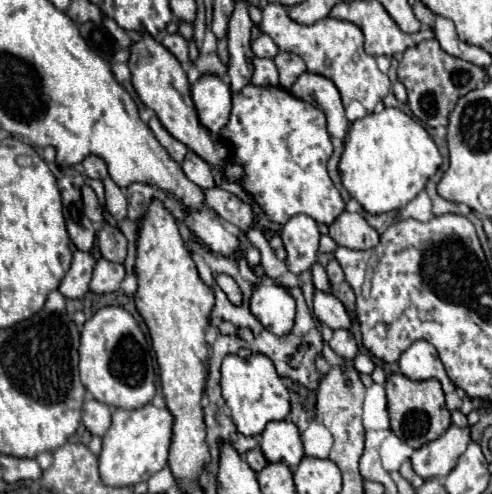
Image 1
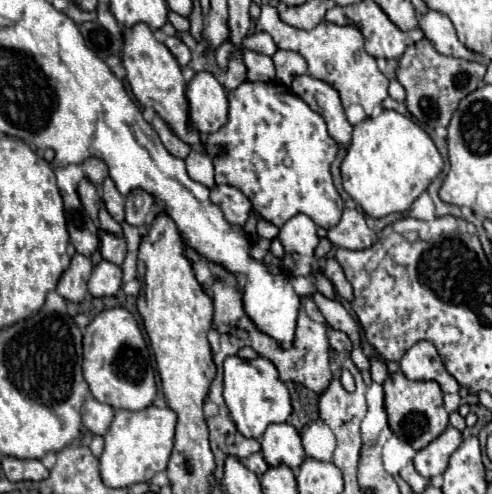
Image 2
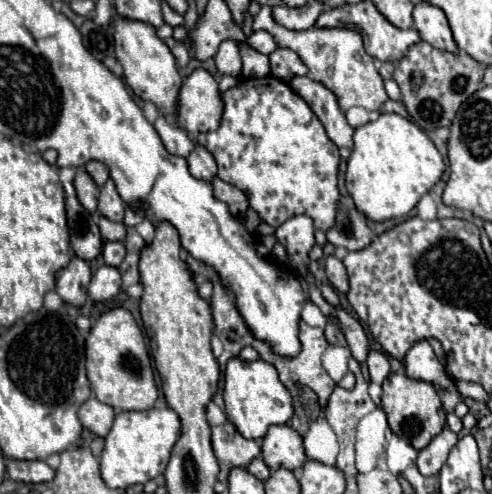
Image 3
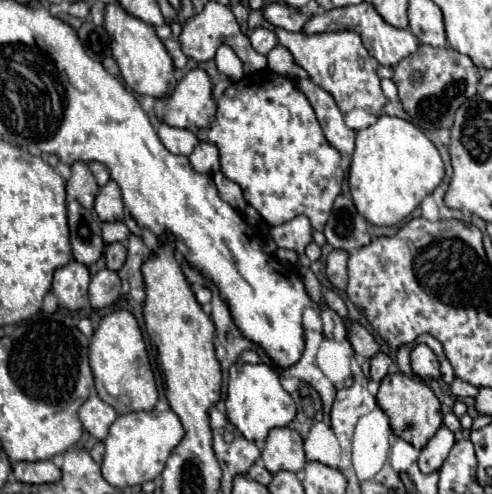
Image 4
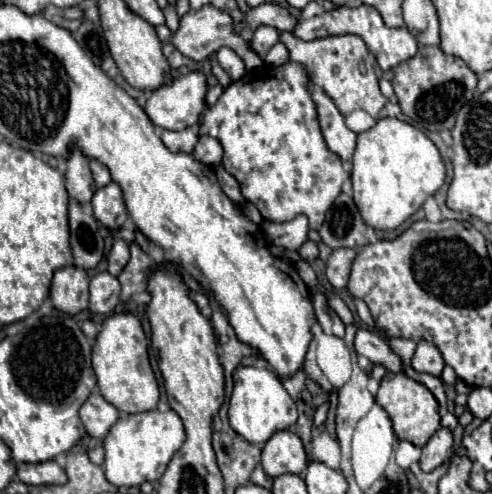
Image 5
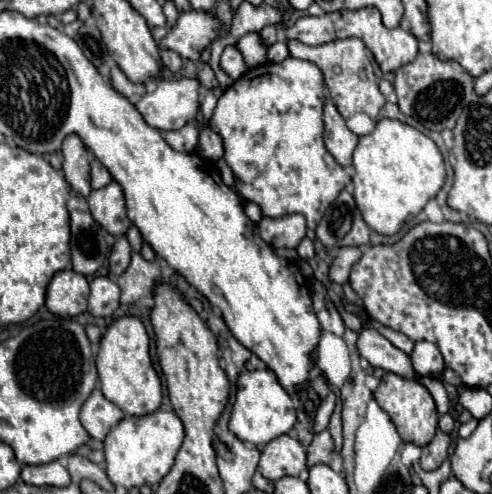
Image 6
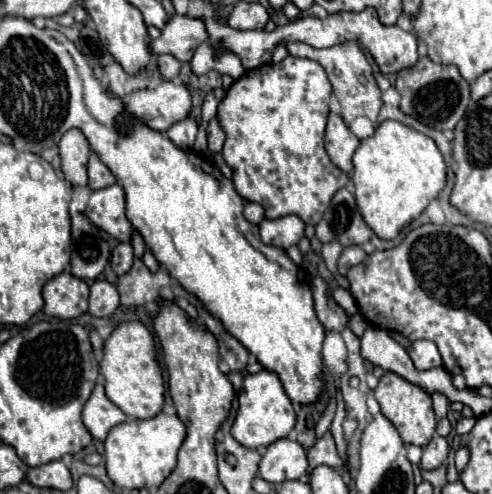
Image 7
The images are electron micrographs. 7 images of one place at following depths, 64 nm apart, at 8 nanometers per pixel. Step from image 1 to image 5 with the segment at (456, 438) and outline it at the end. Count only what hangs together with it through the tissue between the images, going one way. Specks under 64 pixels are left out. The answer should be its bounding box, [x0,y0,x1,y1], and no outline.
[420,428,452,472]

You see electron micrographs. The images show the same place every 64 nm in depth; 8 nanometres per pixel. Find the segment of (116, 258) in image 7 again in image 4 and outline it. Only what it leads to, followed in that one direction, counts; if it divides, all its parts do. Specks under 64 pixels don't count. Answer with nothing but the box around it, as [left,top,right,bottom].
[106,242,126,272]

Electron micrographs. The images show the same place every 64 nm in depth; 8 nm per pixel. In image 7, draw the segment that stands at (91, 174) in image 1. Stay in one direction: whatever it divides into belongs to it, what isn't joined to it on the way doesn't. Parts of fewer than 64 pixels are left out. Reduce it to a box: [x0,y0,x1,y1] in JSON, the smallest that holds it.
[88,152,116,190]

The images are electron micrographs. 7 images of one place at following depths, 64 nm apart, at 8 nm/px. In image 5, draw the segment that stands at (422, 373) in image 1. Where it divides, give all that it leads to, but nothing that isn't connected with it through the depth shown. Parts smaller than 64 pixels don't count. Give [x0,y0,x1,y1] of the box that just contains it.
[412,340,444,376]

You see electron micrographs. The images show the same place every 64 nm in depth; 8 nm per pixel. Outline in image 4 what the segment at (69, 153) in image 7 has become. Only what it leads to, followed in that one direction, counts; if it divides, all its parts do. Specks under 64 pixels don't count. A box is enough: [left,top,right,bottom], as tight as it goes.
[66,162,100,208]

